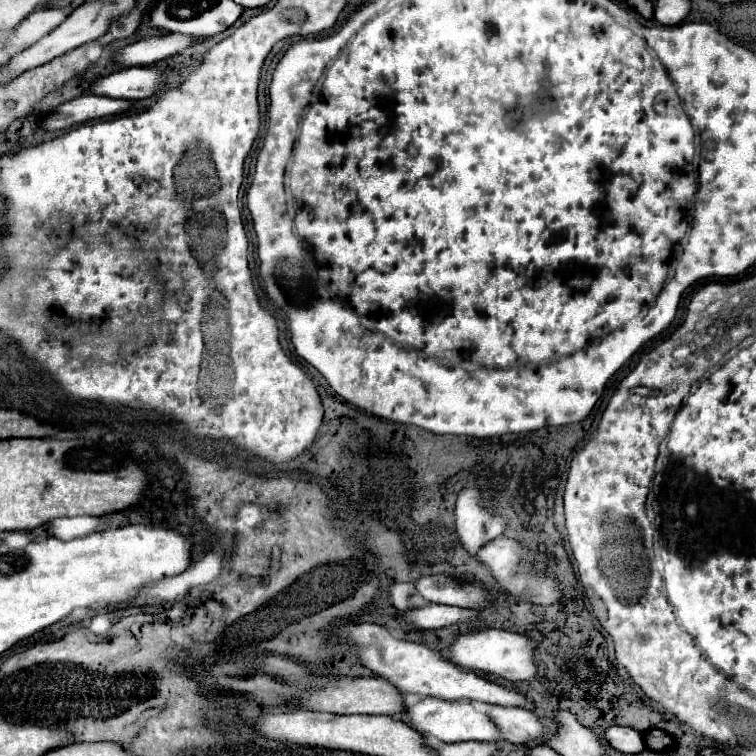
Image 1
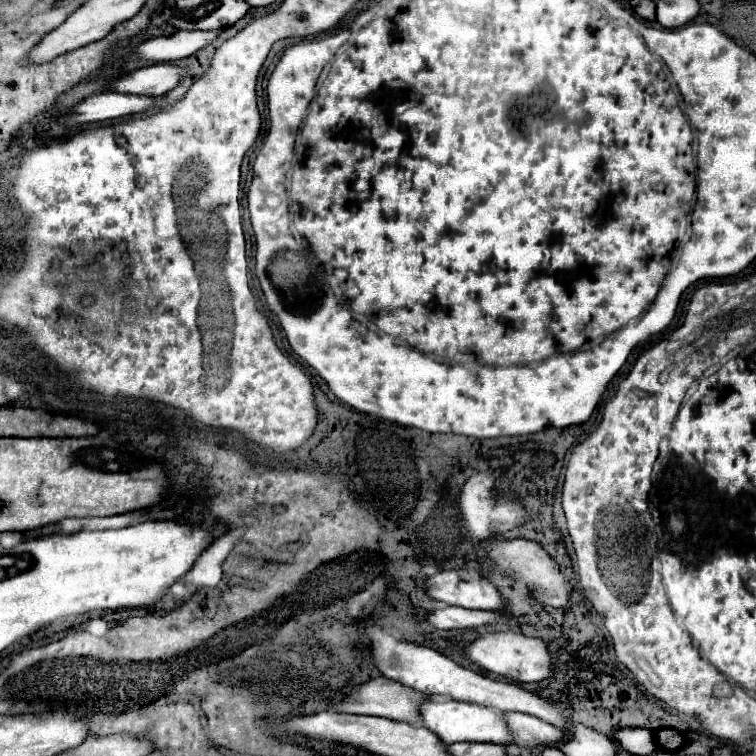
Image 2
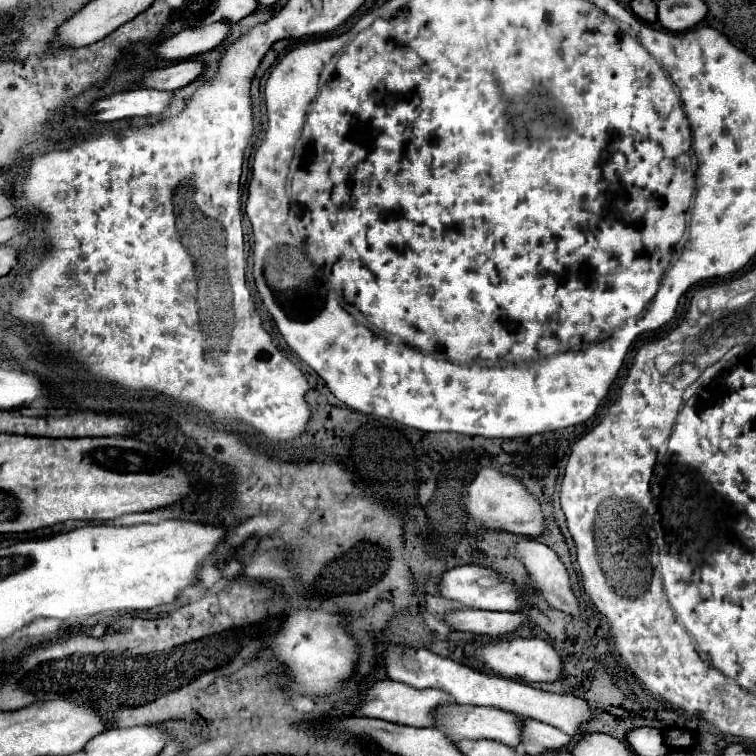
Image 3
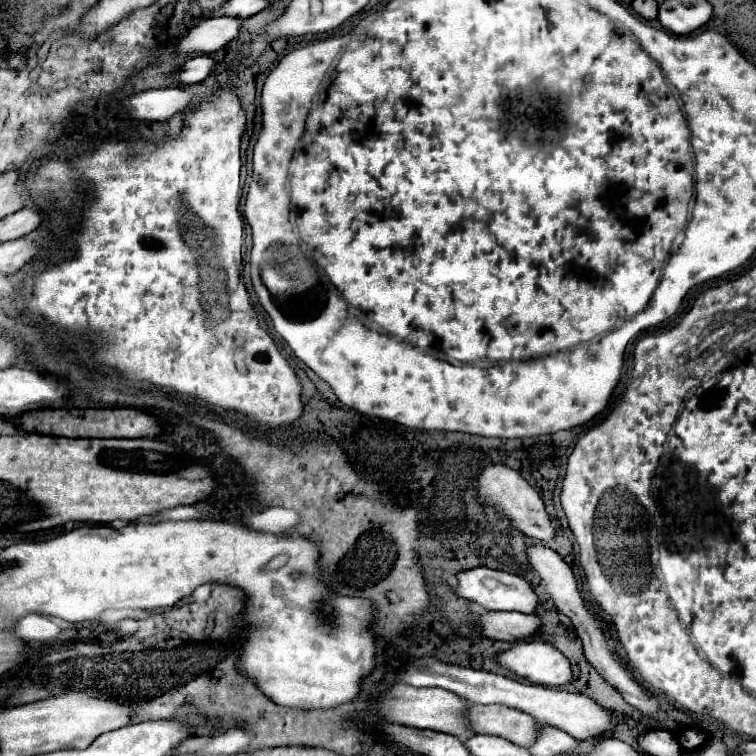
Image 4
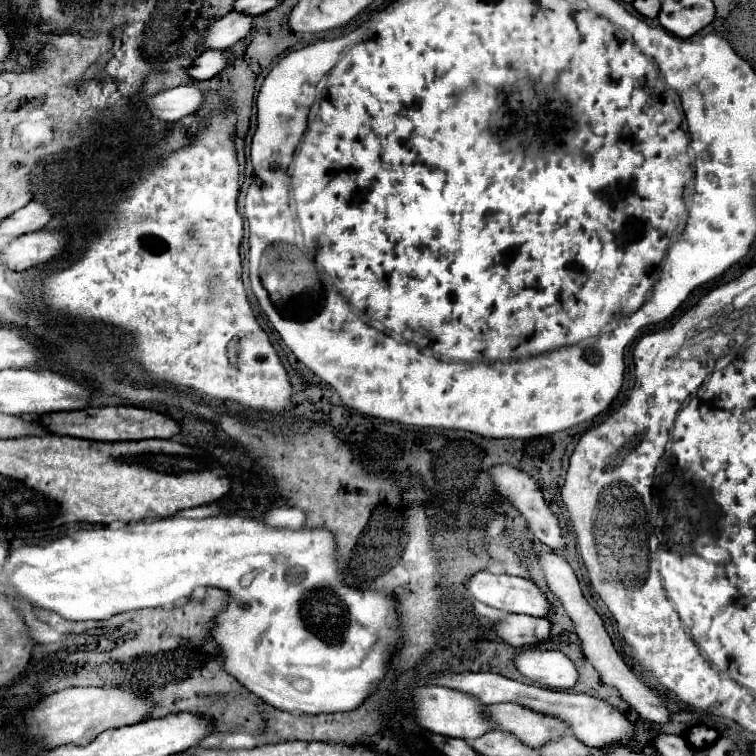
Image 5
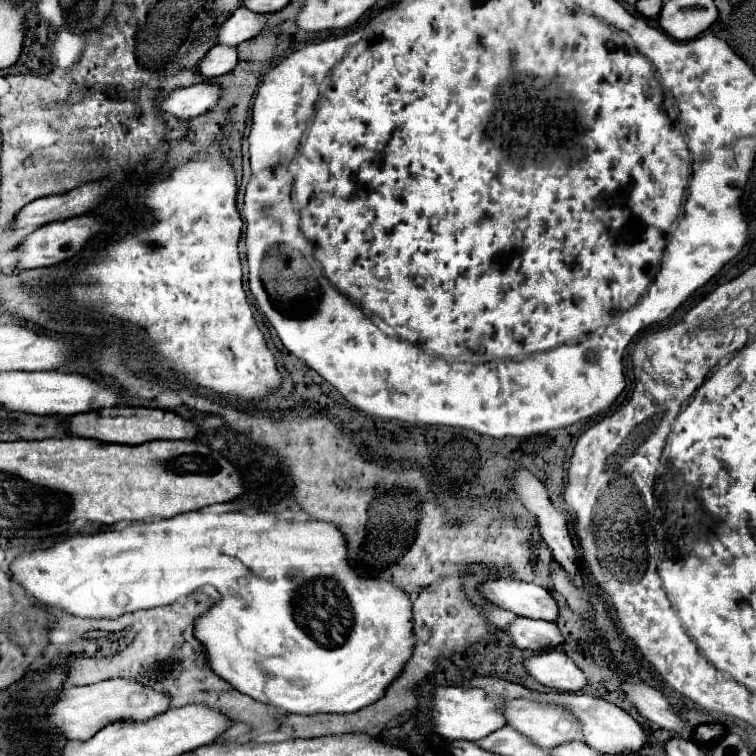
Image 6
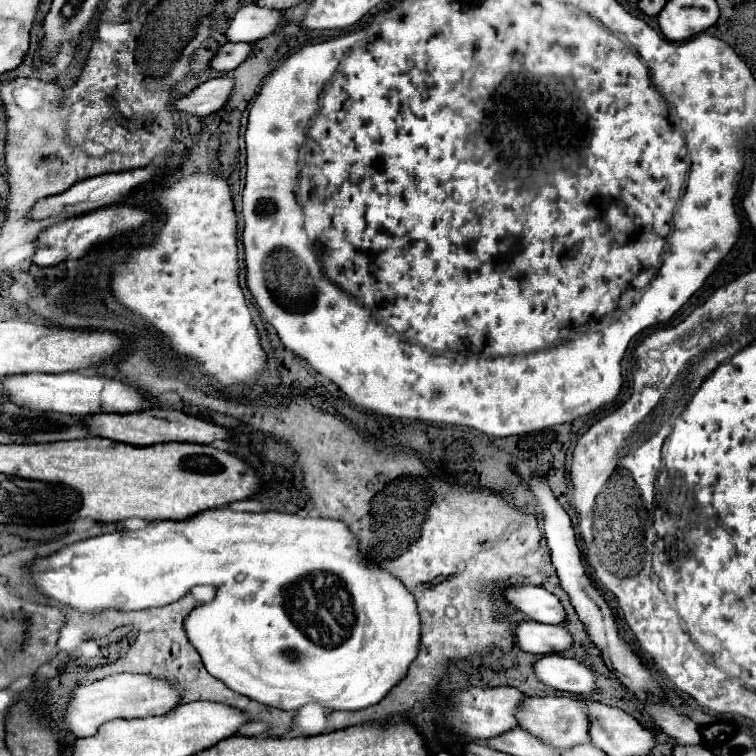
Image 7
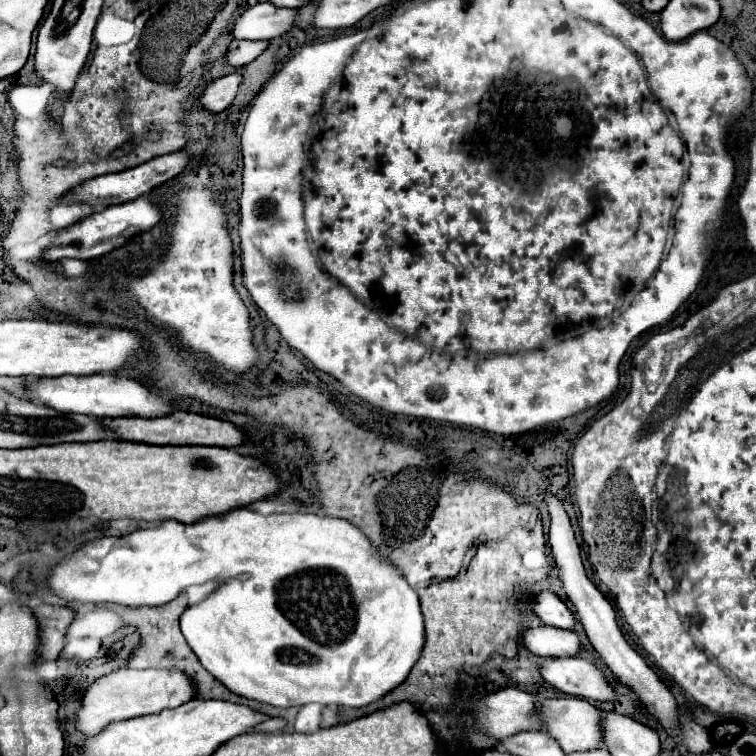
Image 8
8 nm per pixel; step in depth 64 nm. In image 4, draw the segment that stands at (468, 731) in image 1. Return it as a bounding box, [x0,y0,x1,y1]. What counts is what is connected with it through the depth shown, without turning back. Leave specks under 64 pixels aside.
[466,704,540,748]

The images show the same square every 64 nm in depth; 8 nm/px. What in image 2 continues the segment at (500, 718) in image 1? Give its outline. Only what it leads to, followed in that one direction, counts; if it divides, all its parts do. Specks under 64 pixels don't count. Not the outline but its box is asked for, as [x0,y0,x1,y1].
[502,712,566,746]

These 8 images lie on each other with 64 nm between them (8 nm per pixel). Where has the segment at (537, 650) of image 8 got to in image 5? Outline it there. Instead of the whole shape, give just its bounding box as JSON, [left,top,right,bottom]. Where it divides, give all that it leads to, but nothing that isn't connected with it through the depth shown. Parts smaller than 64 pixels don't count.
[492,614,550,648]

